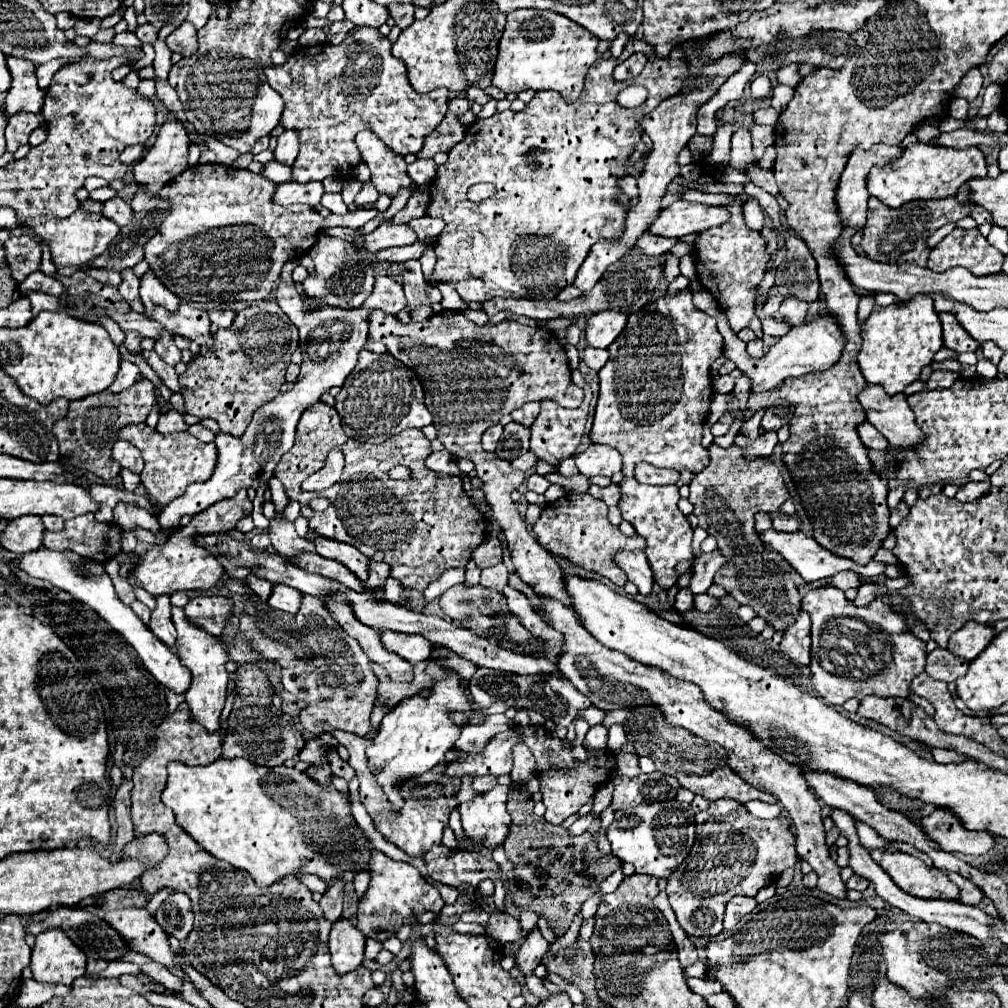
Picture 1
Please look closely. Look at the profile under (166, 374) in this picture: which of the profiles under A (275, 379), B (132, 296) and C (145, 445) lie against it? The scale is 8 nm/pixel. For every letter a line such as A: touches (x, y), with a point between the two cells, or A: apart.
A: touches (181, 384)
B: apart
C: apart

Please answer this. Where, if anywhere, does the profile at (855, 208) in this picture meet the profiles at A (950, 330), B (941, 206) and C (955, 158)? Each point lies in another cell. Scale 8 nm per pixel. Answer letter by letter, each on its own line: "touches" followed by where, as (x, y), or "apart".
A: apart
B: touches (866, 211)
C: touches (879, 166)

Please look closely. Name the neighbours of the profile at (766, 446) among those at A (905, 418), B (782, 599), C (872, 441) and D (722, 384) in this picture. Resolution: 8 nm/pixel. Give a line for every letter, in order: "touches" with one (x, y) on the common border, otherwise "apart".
A: apart
B: touches (746, 458)
C: apart
D: apart

